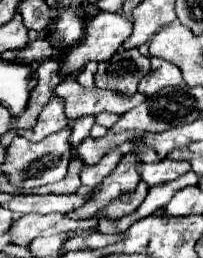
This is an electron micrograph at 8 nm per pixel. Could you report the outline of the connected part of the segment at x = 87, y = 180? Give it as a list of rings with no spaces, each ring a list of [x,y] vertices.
[[[112,148],[112,152],[108,152],[106,156],[102,156],[102,160],[100,160],[98,164],[94,164],[94,166],[84,166],[84,168],[82,168],[82,174],[80,174],[82,184],[84,184],[88,190],[96,188],[96,186],[116,168],[116,164],[120,162],[120,158],[122,158],[122,152],[120,152],[118,148]]]

